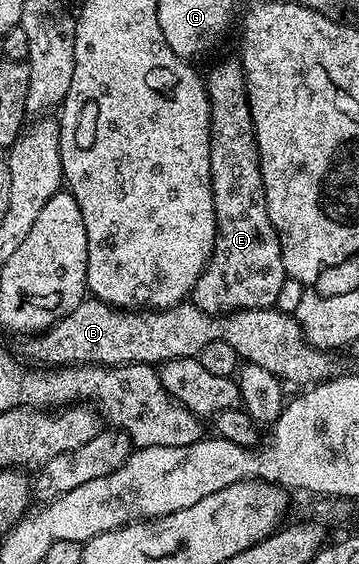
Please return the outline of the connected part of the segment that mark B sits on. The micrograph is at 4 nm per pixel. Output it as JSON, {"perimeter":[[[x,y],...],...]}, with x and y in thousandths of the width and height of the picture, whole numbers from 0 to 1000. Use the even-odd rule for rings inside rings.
{"perimeter":[[[248,527],[242,532],[223,535],[217,546],[206,546],[178,564],[164,564],[148,578],[134,580],[131,585],[81,598],[78,606],[67,613],[67,621],[92,635],[89,642],[109,645],[123,652],[170,651],[170,649],[329,649],[373,645],[376,642],[421,644],[421,645],[454,645],[474,638],[496,638],[499,635],[543,635],[554,629],[563,617],[574,617],[574,610],[585,610],[585,603],[630,603],[630,610],[641,610],[641,617],[652,617],[652,624],[680,642],[696,645],[719,645],[719,652],[741,652],[741,660],[752,660],[763,667],[774,667],[794,679],[811,681],[816,677],[825,688],[855,688],[861,684],[877,684],[886,677],[911,677],[914,672],[939,668],[942,654],[936,656],[936,635],[933,626],[889,621],[866,613],[852,603],[852,596],[841,589],[841,582],[825,573],[822,562],[811,557],[788,557],[783,550],[766,546],[749,546],[744,550],[657,550],[649,557],[577,557],[552,548],[549,543],[538,543],[532,534],[515,532],[499,535],[493,543],[476,543],[460,550],[418,550],[409,546],[382,546],[376,550],[348,550],[343,546],[326,546],[320,543],[301,543],[292,535],[279,535],[262,527]]]}

